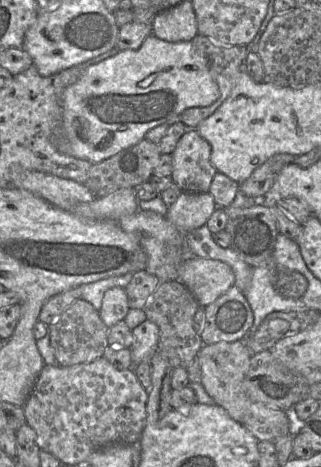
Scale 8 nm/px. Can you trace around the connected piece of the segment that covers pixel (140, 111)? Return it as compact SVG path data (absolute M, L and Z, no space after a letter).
M151 34L144 40L139 49L127 49L120 51L115 56L88 67L74 84L69 85L65 88L61 96L62 125L58 132L58 135L55 138L56 147L60 152L64 154L89 161L92 164L96 164L116 155L122 150L125 150L137 144L152 128L164 123L169 123L171 125L174 122L178 121L179 116L185 110L192 107L210 106L218 98L219 88L211 75L209 61L207 57L202 52L200 52L191 41L172 43L159 39L155 35Z

